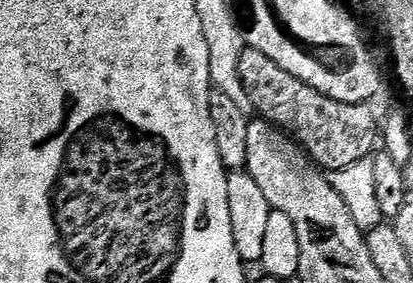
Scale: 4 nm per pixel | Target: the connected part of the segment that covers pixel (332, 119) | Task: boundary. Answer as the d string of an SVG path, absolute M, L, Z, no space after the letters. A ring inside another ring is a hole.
M248 48L239 56L239 80L243 80L254 111L266 123L296 140L314 163L326 166L326 171L342 170L356 162L364 162L374 153L373 145L379 142L379 118L373 115L372 105L331 100L331 96L279 68L271 56Z

